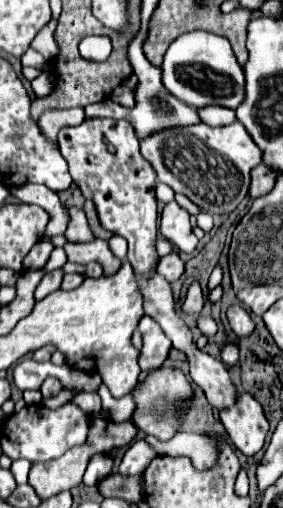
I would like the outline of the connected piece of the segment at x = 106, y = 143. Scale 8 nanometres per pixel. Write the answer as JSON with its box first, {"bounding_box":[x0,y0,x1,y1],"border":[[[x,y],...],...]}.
{"bounding_box":[58,118,240,410],"border":[[[112,118],[84,120],[76,128],[62,128],[62,132],[58,134],[58,148],[68,162],[72,180],[82,190],[82,196],[94,202],[100,224],[106,230],[120,234],[128,240],[128,262],[134,266],[142,284],[140,292],[144,296],[144,314],[152,316],[172,340],[174,348],[182,350],[188,356],[190,378],[204,390],[210,406],[216,410],[226,410],[234,406],[240,394],[232,384],[226,366],[196,348],[192,332],[174,310],[174,296],[170,284],[162,280],[162,276],[158,276],[154,270],[158,262],[158,254],[154,250],[154,240],[158,234],[158,210],[154,198],[156,172],[152,164],[140,154],[138,138],[132,124]]]}

